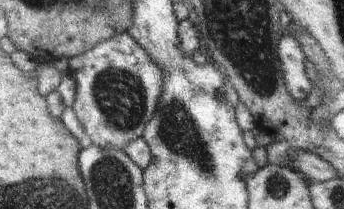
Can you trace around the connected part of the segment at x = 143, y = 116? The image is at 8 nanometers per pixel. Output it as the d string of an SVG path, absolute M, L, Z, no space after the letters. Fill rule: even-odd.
M121 33L92 50L73 57L69 61L69 73L76 82L75 102L72 108L84 128L89 144L104 149L123 150L133 139L142 137L146 124L153 118L163 95L163 69L152 59L129 33Z

